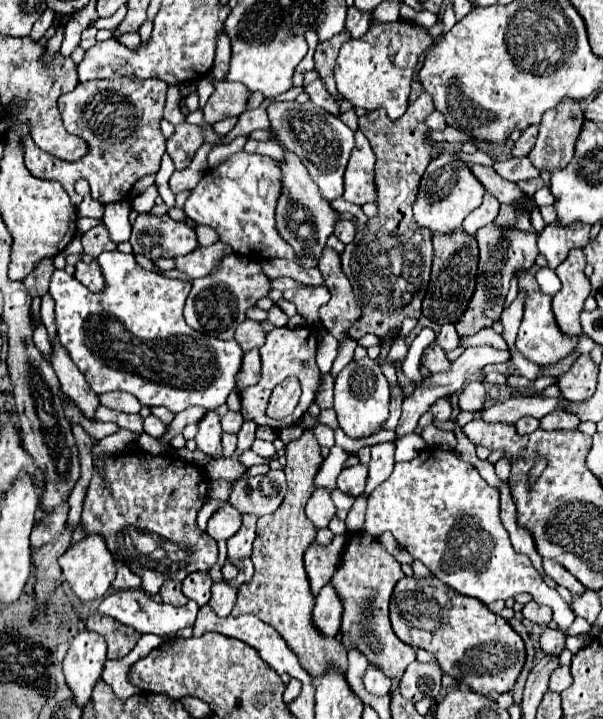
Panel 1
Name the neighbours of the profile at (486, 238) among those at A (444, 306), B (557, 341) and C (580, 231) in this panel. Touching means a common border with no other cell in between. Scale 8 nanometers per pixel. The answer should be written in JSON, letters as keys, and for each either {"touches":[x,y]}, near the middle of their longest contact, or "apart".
{"A":{"touches":[474,280]},"B":{"touches":[518,268]},"C":{"touches":[537,244]}}

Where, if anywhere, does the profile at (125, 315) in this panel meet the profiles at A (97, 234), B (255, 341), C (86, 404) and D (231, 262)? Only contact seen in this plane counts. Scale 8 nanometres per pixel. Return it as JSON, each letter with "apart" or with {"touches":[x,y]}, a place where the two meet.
{"A":{"touches":[105,251]},"B":{"touches":[239,345]},"C":{"touches":[77,367]},"D":{"touches":[195,329]}}

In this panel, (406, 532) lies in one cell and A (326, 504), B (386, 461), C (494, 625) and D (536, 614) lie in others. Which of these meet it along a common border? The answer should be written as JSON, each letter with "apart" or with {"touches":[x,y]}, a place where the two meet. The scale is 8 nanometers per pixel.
{"A":"apart","B":{"touches":[383,481]},"C":{"touches":[459,591]},"D":{"touches":[544,605]}}

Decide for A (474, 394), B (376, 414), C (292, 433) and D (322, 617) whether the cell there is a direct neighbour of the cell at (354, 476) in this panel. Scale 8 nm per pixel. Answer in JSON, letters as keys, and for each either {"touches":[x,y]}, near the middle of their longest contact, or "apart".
{"A":"apart","B":"apart","C":"apart","D":"apart"}

